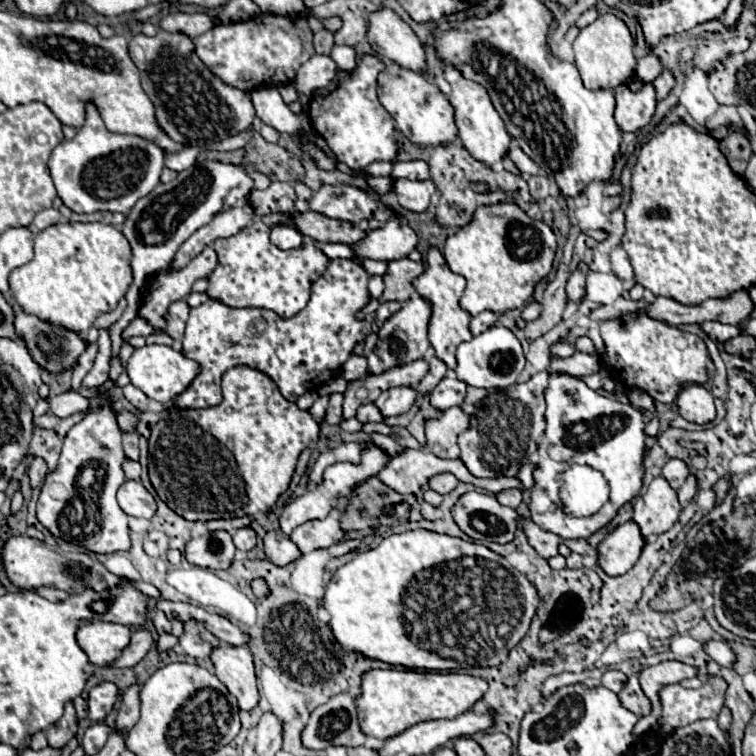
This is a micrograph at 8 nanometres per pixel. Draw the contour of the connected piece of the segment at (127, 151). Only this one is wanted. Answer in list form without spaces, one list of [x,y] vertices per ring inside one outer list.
[[[88,105],[86,113],[86,123],[76,131],[76,137],[62,141],[48,159],[58,197],[74,213],[118,211],[126,215],[138,199],[146,197],[160,183],[166,155],[158,145],[142,137],[106,131],[94,105]]]

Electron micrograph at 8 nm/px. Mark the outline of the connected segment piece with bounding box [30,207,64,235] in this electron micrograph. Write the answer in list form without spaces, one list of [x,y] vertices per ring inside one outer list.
[[[44,209],[44,211],[40,211],[36,217],[34,217],[34,221],[30,223],[30,231],[34,233],[34,235],[38,235],[42,229],[46,229],[46,227],[50,227],[50,225],[56,225],[56,223],[60,223],[60,221],[64,221],[64,217],[60,215],[60,211],[56,211],[56,209]]]

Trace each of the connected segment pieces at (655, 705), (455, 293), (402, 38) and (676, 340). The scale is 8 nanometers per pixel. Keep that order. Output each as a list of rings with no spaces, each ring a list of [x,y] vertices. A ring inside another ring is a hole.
[[[664,661],[658,663],[654,667],[646,667],[640,671],[640,685],[646,693],[646,697],[652,701],[652,713],[648,717],[642,717],[634,726],[633,733],[642,735],[646,733],[646,729],[650,729],[658,717],[662,715],[662,705],[660,705],[660,697],[658,691],[670,683],[680,683],[686,677],[694,677],[698,673],[696,667],[680,663],[680,661]]]
[[[430,247],[428,249],[428,255],[426,255],[426,267],[424,267],[424,273],[420,277],[416,277],[412,281],[416,293],[426,299],[432,307],[432,315],[430,315],[430,325],[428,325],[428,339],[430,339],[430,345],[434,347],[436,351],[436,357],[442,359],[448,369],[454,369],[456,367],[456,347],[464,341],[470,341],[472,339],[472,333],[468,329],[468,321],[470,321],[470,315],[466,311],[462,311],[462,307],[458,305],[462,293],[464,293],[464,287],[466,287],[466,279],[462,279],[462,275],[456,275],[450,271],[446,259],[442,257],[440,249],[438,247]]]
[[[380,9],[378,15],[370,15],[368,41],[374,53],[382,59],[390,59],[416,73],[428,71],[420,39],[392,9]]]
[[[622,315],[618,319],[606,319],[600,323],[600,333],[606,343],[606,369],[618,371],[618,379],[626,383],[628,389],[640,387],[654,401],[672,403],[684,385],[704,385],[708,381],[706,361],[708,349],[698,335],[684,333],[648,315]]]

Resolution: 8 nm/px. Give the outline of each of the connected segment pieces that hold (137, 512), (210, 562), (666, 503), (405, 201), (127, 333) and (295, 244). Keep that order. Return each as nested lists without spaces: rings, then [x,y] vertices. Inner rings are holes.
[[[126,479],[118,489],[118,503],[126,515],[150,519],[156,511],[154,497],[144,489],[140,481]]]
[[[212,531],[186,543],[186,561],[204,569],[228,569],[236,547],[228,531]]]
[[[656,477],[648,491],[636,499],[634,521],[640,525],[644,537],[668,531],[680,515],[682,507],[678,503],[676,491],[668,485],[664,477]]]
[[[396,179],[394,191],[398,195],[398,201],[404,209],[422,213],[430,205],[430,197],[434,193],[432,181],[410,181],[410,179]]]
[[[136,317],[126,329],[124,329],[124,333],[122,333],[122,339],[130,339],[130,337],[134,337],[134,335],[142,335],[142,337],[148,337],[148,335],[154,335],[156,333],[156,327],[152,327],[146,319],[140,319],[140,317]]]
[[[282,229],[282,233],[272,233],[270,235],[270,241],[278,249],[298,249],[302,245],[302,239],[304,237],[300,233],[296,233],[294,229],[286,229],[286,231],[290,231],[290,233],[284,233],[284,229]]]

